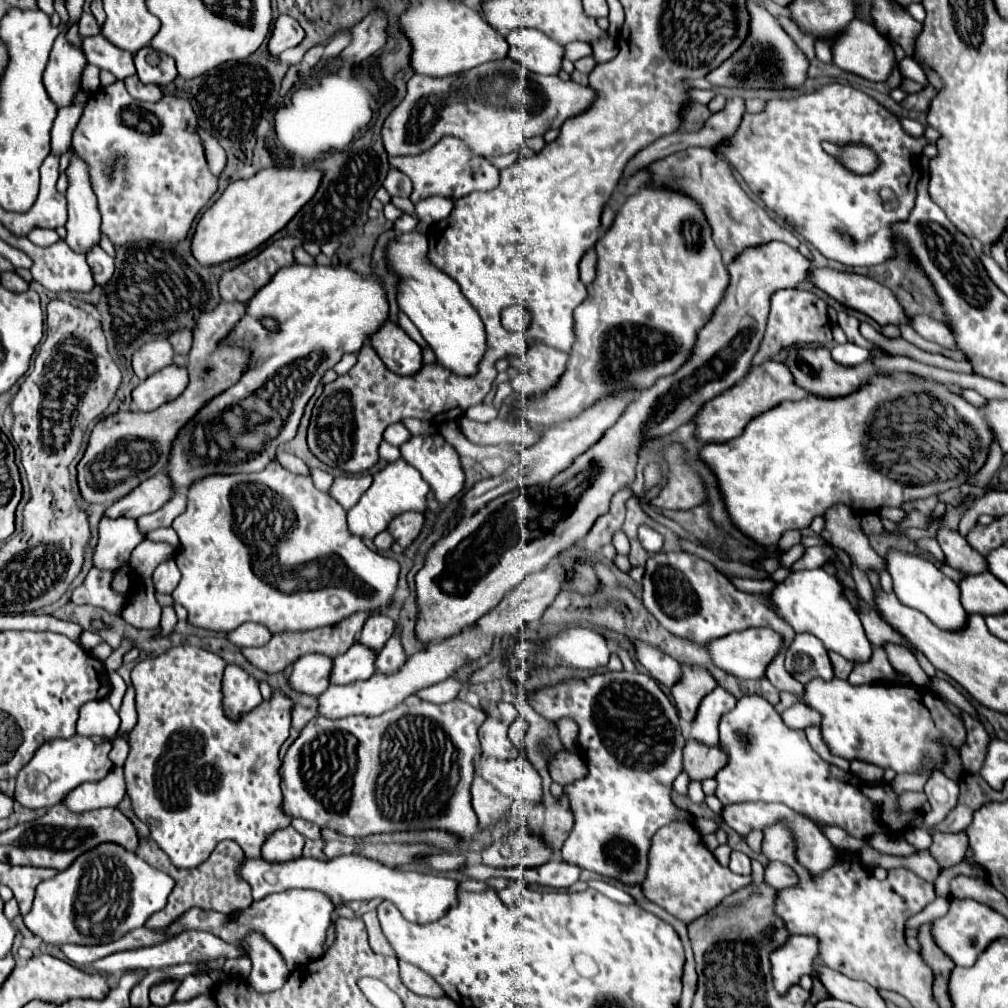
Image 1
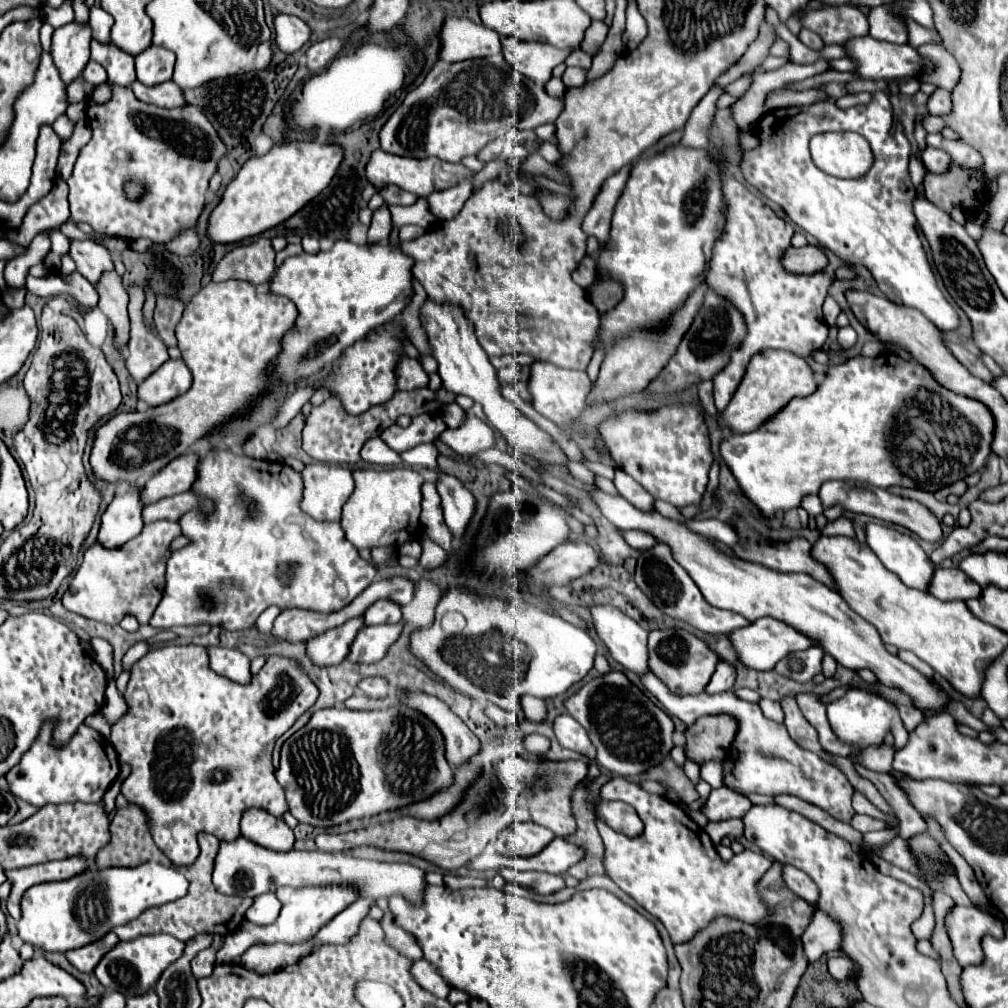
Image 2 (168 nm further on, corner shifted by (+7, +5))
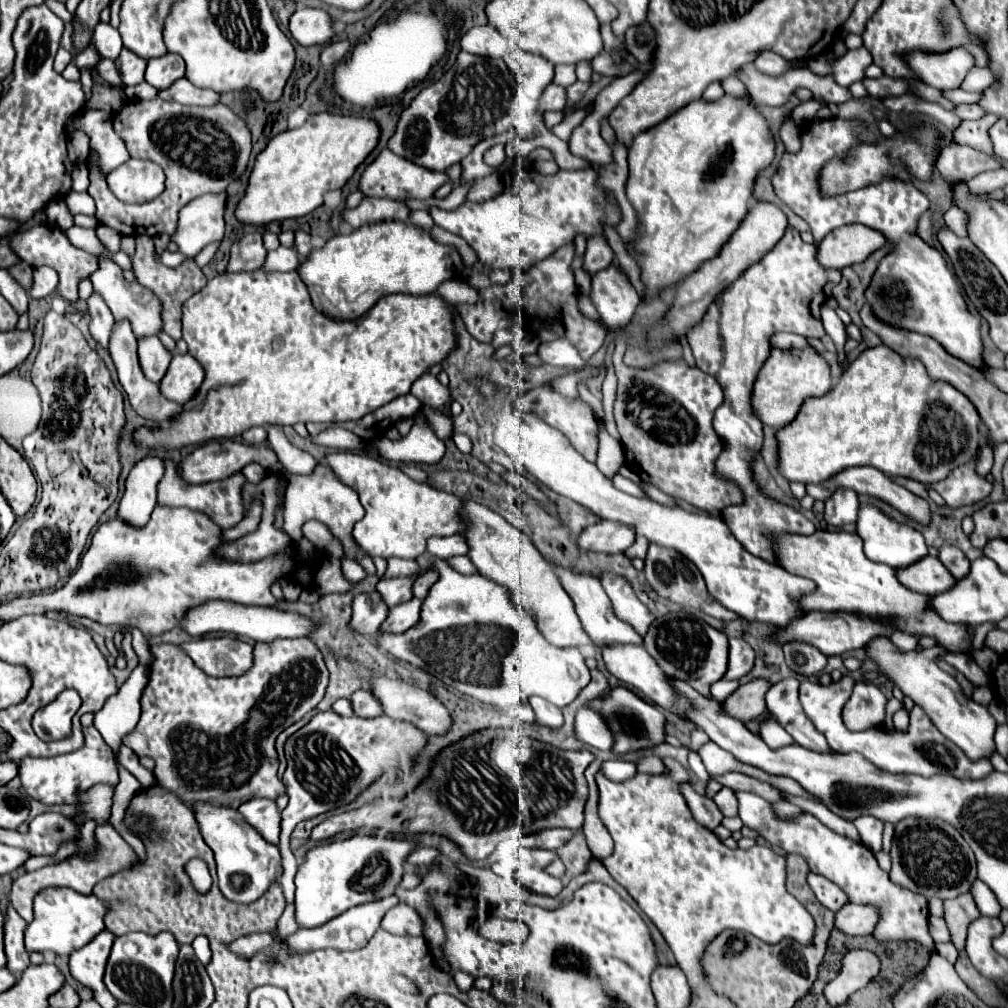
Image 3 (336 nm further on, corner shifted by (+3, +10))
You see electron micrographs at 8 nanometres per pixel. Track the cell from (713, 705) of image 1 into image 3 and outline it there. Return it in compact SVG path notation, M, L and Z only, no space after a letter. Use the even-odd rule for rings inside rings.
M730 638L730 664L724 680L738 680L754 666L754 650L740 638Z

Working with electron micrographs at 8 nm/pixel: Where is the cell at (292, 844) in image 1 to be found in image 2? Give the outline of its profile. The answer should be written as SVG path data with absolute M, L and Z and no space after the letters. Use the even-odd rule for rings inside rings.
M248 809L242 817L242 835L260 847L274 851L290 851L294 845L294 831L282 821L262 809Z

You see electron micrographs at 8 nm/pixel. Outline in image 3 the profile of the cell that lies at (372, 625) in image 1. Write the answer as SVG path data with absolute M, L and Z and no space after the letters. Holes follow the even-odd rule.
M418 574L402 576L402 578L382 578L376 588L378 588L378 592L382 592L382 598L392 608L394 604L402 604L402 602L408 602L410 598L414 598L412 584L416 578L418 578Z

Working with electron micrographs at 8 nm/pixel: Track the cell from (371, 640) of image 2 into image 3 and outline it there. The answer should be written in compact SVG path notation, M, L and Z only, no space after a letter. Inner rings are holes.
M412 598L408 602L402 602L398 606L394 606L390 610L390 616L386 618L386 624L382 624L382 632L388 630L388 632L406 632L408 628L412 628L418 620L420 620L420 606L422 606L422 600L418 598Z

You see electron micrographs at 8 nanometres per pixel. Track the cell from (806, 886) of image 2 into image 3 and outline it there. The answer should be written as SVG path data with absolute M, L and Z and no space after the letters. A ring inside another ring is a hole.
M810 874L808 884L814 890L820 904L824 904L832 912L838 912L844 904L848 904L848 896L844 894L844 890L838 888L836 884L832 884L830 880L826 880L826 878L818 876L818 874Z

